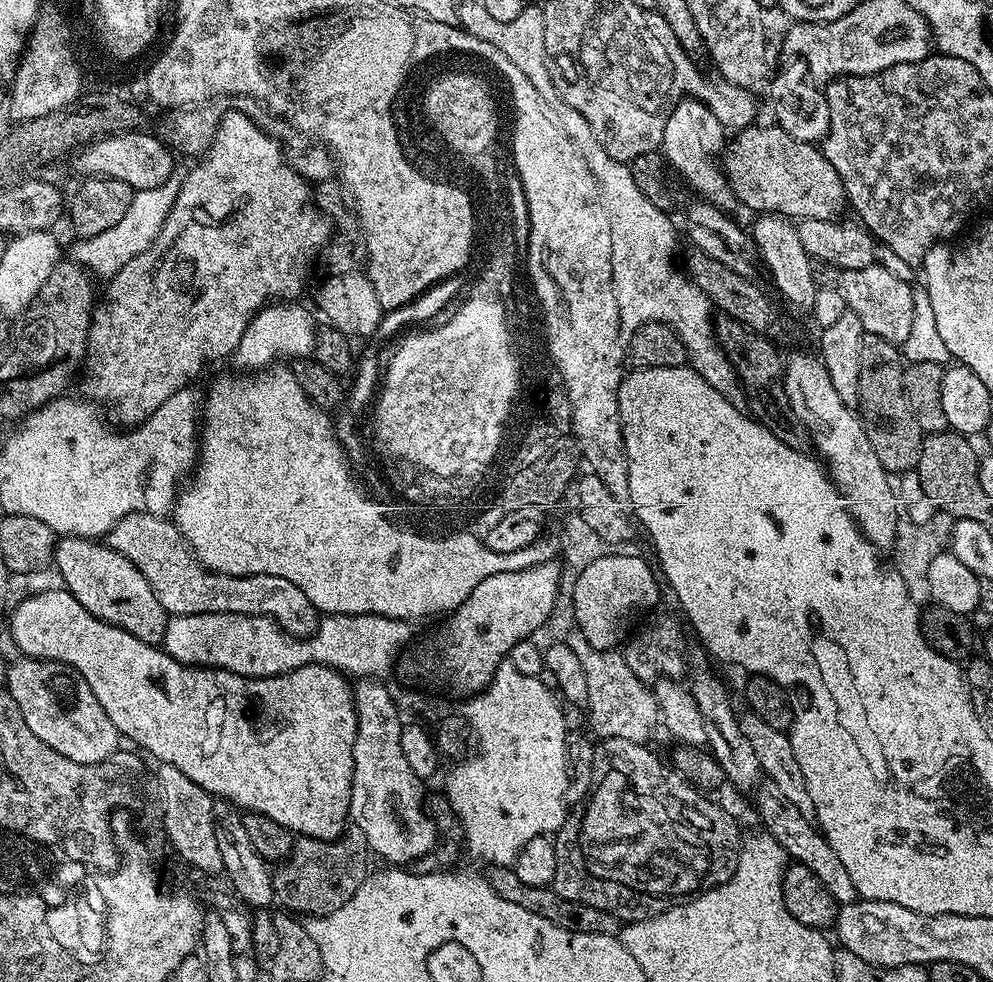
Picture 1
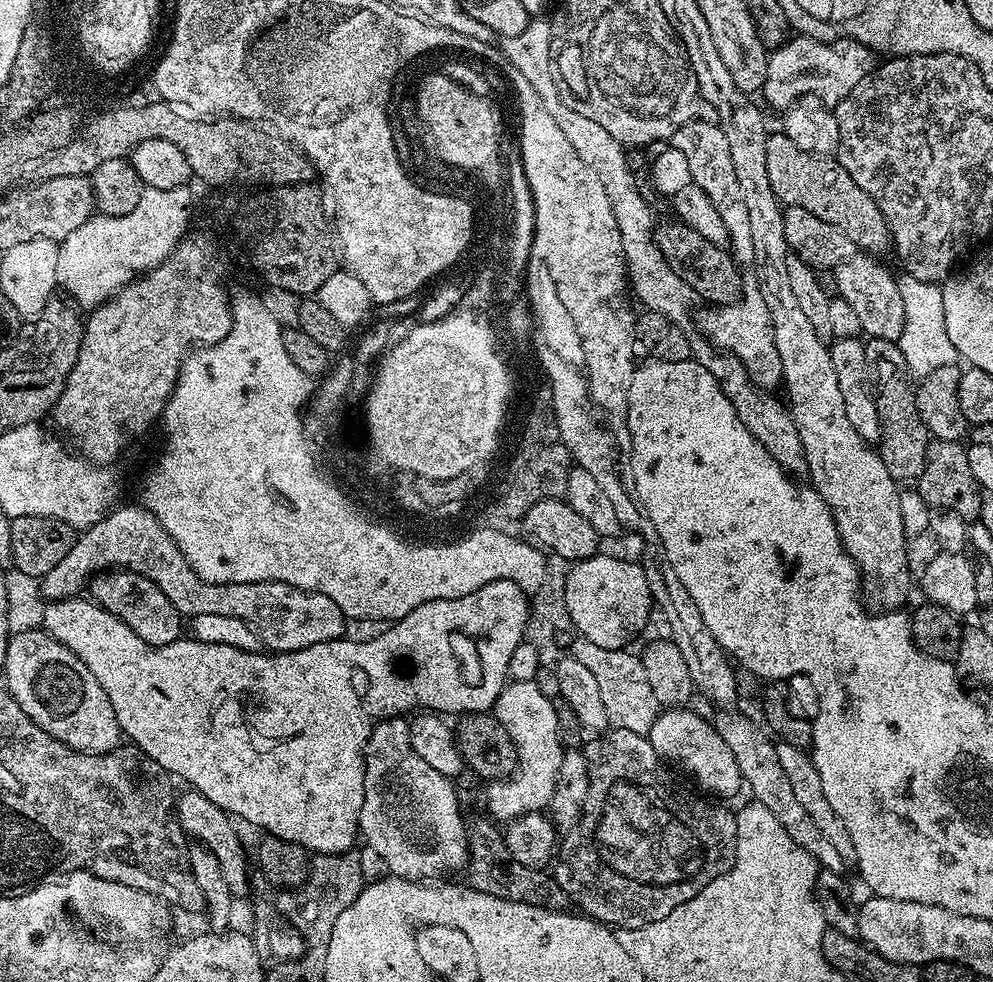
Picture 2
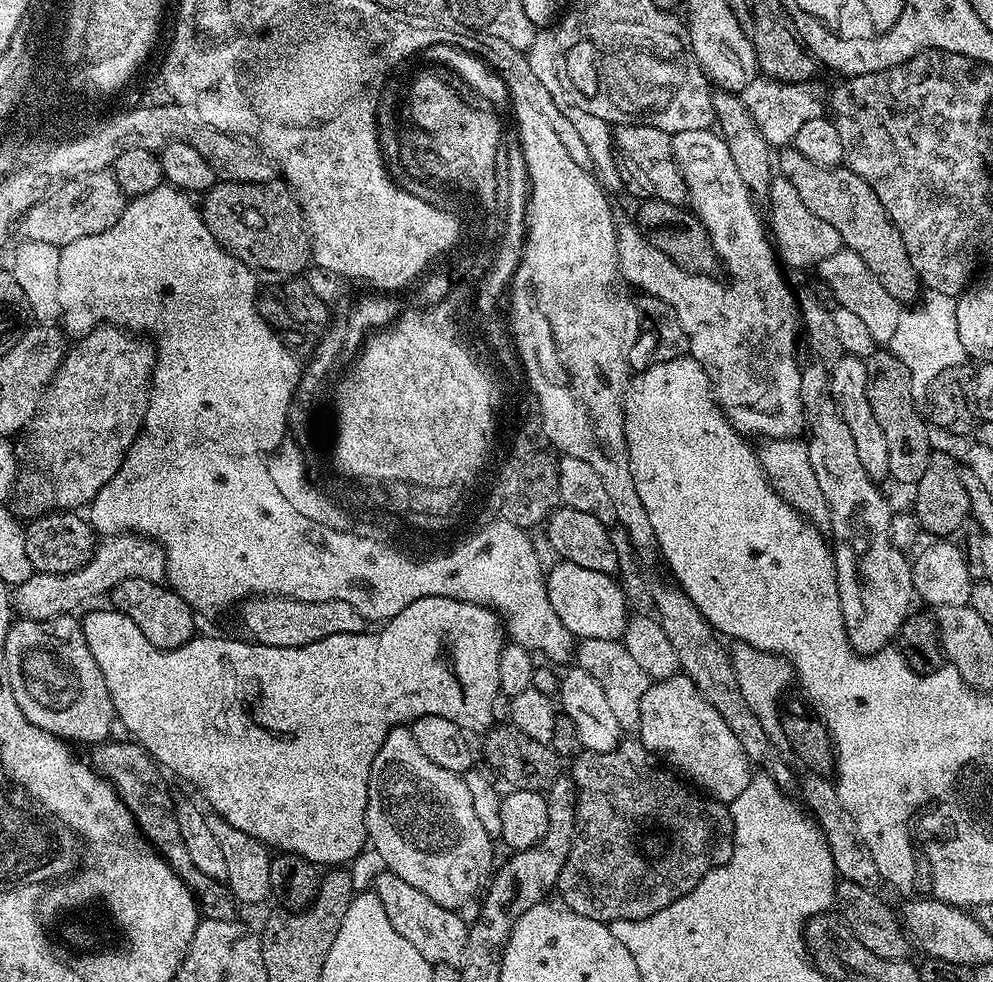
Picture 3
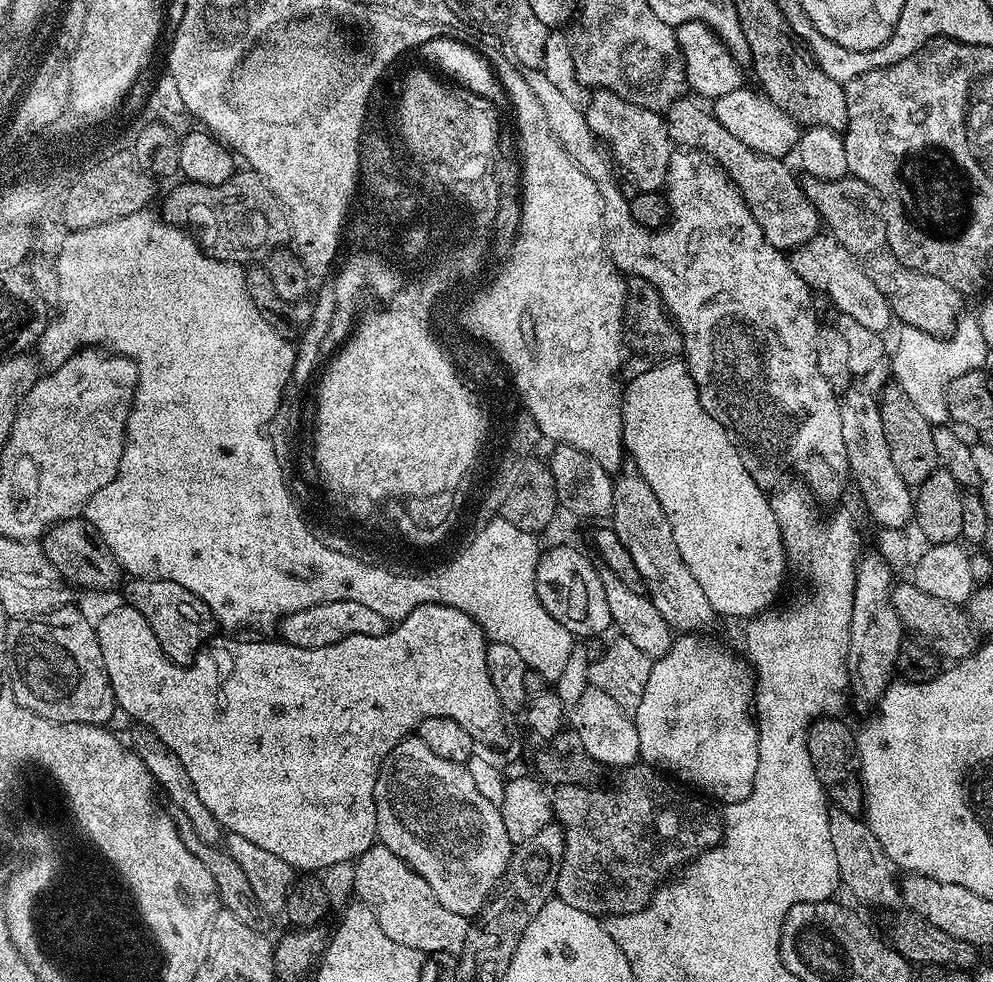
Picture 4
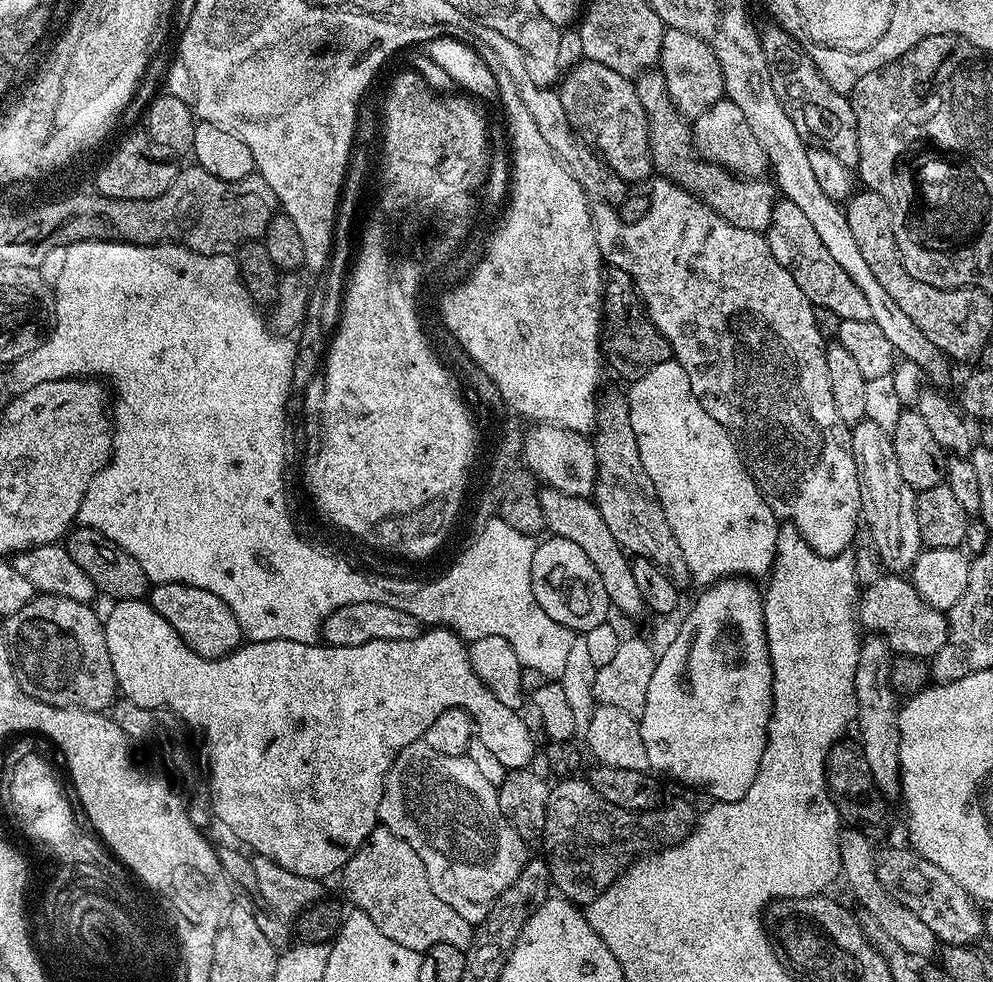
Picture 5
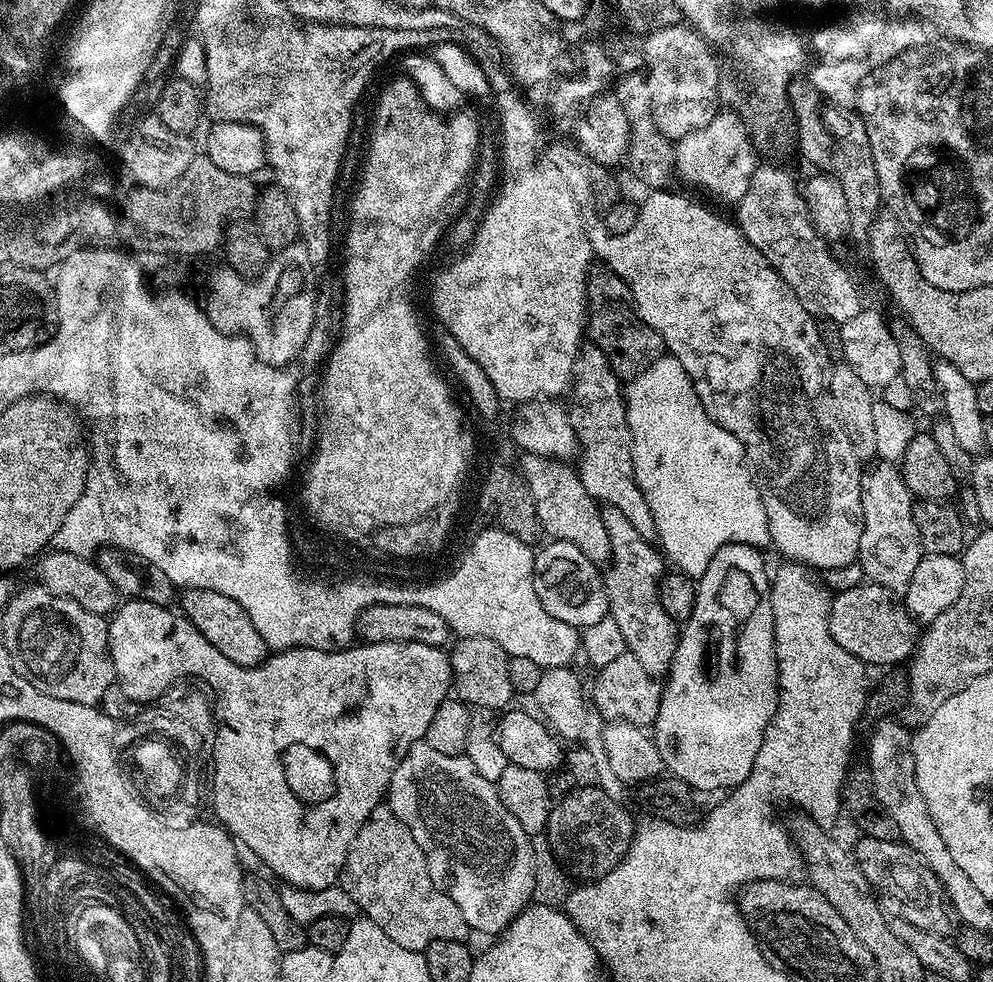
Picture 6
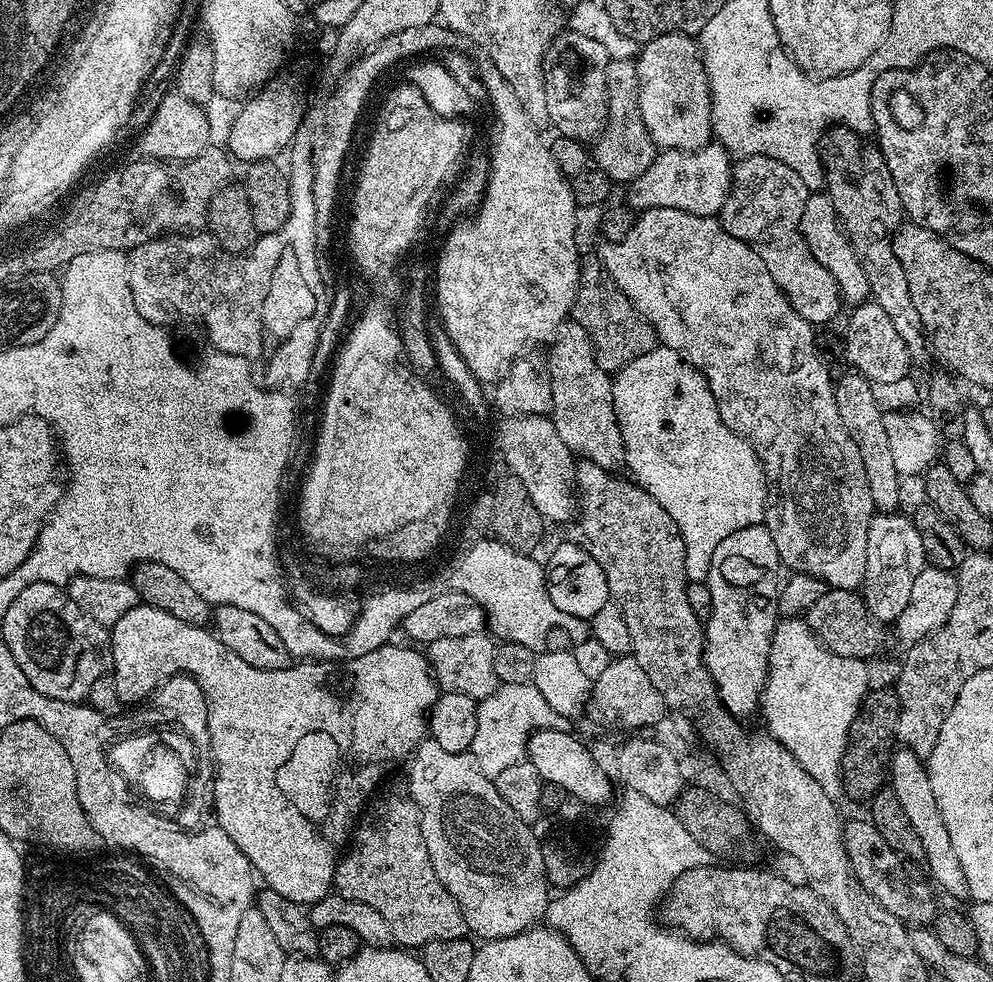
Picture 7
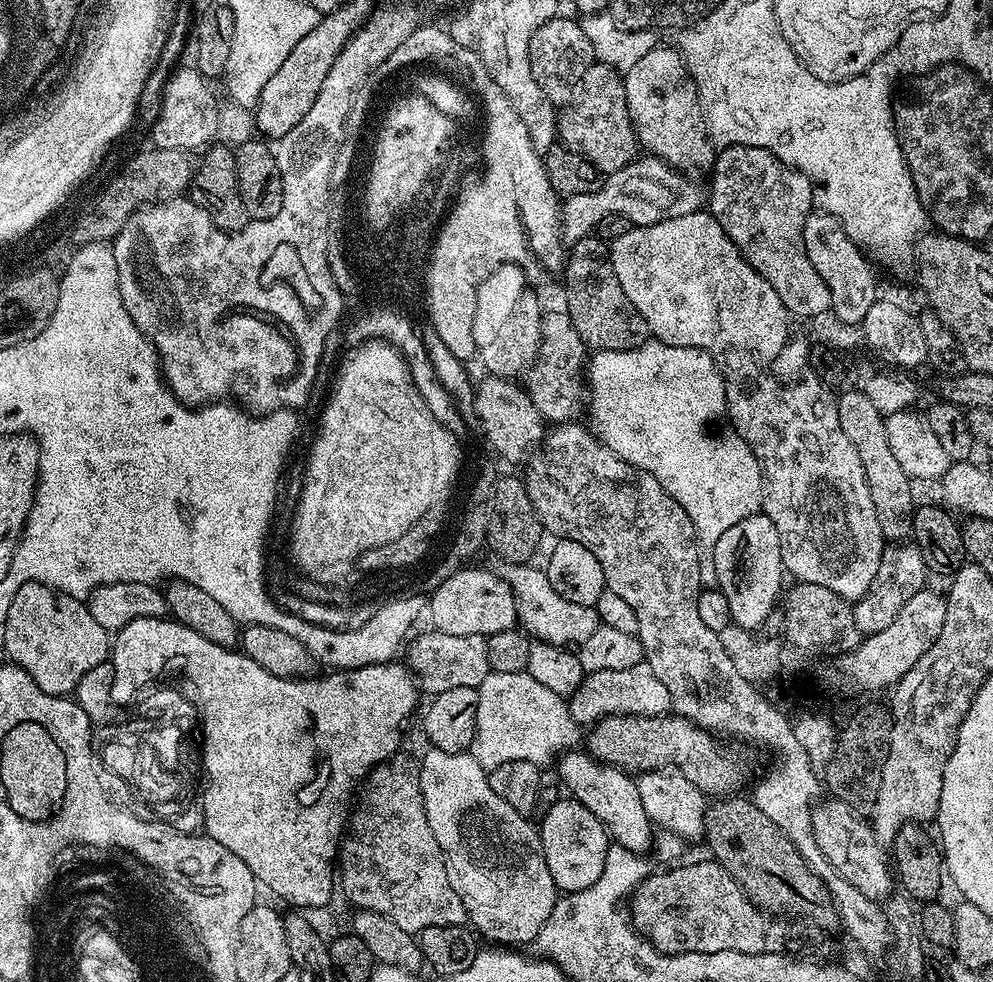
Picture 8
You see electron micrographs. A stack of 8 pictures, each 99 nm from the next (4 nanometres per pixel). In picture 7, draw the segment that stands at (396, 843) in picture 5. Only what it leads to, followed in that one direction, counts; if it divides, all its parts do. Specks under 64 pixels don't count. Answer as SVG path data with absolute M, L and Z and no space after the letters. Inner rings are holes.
M404 794L379 796L365 807L346 851L336 862L335 891L348 900L374 906L386 918L393 941L405 950L420 950L442 938L467 937L466 918L446 886L438 882L426 854L419 808Z

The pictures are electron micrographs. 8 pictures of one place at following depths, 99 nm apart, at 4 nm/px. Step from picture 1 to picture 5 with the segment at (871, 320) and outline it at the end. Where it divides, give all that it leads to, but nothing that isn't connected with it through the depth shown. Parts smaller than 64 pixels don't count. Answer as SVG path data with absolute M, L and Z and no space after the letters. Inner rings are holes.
M783 198L777 199L766 235L770 254L779 264L786 266L786 270L790 270L794 282L798 282L798 290L806 294L806 298L813 306L833 312L840 320L872 319L870 306L862 290L858 290L854 278L850 278L850 274L846 274L846 270L842 270L842 266L834 262L830 250L826 250L822 238L818 238L818 233L814 231L810 218L806 218L806 214L802 214L802 210L794 206L794 202Z

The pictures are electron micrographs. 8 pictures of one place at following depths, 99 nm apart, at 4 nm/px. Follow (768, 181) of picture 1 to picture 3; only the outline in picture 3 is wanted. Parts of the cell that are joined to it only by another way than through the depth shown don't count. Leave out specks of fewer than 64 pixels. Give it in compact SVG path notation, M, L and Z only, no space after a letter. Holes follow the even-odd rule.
M795 146L785 147L779 153L778 172L779 175L788 178L794 186L794 190L798 190L802 202L806 202L806 206L811 212L818 214L818 218L830 222L830 226L834 226L834 230L838 230L841 245L854 254L858 254L858 258L862 258L862 262L866 262L866 266L870 266L870 274L874 274L874 278L878 278L878 282L882 282L882 286L886 286L886 290L890 290L890 294L894 294L896 300L901 302L916 300L914 299L916 291L921 291L922 285L910 262L910 254L906 254L906 242L902 242L902 234L894 226L894 222L888 216L888 211L882 206L882 202L878 202L878 194L874 194L872 187L861 176L854 174L847 166L820 168L814 162L810 162L810 158L805 158Z

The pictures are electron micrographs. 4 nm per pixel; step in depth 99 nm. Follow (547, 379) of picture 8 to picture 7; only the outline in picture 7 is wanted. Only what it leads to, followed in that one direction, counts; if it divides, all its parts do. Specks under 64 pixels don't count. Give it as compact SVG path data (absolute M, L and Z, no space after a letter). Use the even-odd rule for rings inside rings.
M575 322L569 323L560 329L559 336L556 337L551 345L552 353L548 356L548 368L546 364L546 375L552 382L552 410L550 419L558 430L558 438L566 442L566 446L574 454L580 452L585 461L597 464L609 470L616 470L625 463L624 443L622 442L622 430L618 426L618 418L614 410L612 401L612 376L598 366L596 355L592 349L590 338L582 326Z

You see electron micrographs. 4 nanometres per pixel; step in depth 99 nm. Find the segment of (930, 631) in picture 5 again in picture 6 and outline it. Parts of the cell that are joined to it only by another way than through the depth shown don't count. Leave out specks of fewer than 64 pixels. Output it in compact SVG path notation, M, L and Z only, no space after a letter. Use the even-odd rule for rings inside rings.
M863 583L832 596L832 617L828 619L830 634L846 654L854 654L866 666L903 665L916 651L917 621L893 593L874 583Z

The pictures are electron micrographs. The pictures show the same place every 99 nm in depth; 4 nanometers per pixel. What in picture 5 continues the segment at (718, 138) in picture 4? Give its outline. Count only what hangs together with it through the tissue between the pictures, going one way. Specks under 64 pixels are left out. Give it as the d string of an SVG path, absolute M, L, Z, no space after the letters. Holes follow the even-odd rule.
M659 70L640 73L634 80L638 102L646 110L650 131L652 133L652 166L663 179L672 180L682 186L690 195L697 196L710 210L714 210L730 226L750 230L761 234L767 233L772 212L776 208L778 192L767 179L745 178L728 171L721 164L713 164L698 154L695 139L692 135L693 125L689 117L679 112L666 90L664 75Z

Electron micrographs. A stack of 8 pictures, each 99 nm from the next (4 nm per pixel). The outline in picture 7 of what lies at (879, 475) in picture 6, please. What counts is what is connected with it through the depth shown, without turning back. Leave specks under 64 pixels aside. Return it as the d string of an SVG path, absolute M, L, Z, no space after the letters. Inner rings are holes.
M899 511L880 512L873 515L870 526L868 527L868 542L866 544L866 574L862 585L862 595L864 605L868 607L868 612L879 623L888 626L895 622L906 610L910 602L910 593L914 587L914 578L926 567L926 557L922 538L918 530L913 526L911 519L907 515L900 516Z

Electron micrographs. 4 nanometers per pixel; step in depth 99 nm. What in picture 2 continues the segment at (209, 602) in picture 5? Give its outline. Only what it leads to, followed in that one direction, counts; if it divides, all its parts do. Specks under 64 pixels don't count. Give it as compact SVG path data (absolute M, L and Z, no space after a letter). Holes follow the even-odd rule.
M127 570L101 572L90 581L90 596L100 607L114 614L114 618L126 622L126 626L130 626L130 630L150 646L161 648L181 639L180 611L172 605L170 598L166 598L166 594L162 594L162 590L158 590L158 586L154 586L154 582L150 582L150 578L142 574Z

